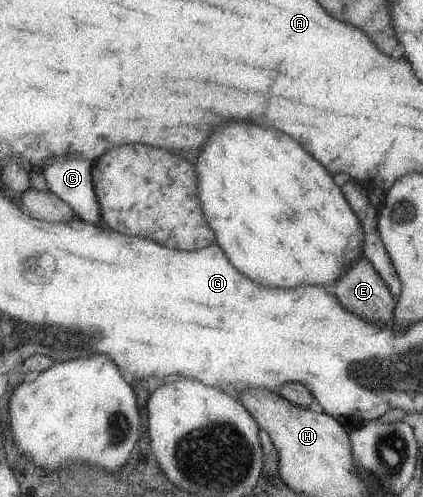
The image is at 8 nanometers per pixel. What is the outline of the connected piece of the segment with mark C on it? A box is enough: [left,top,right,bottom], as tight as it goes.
[42,155,102,224]

